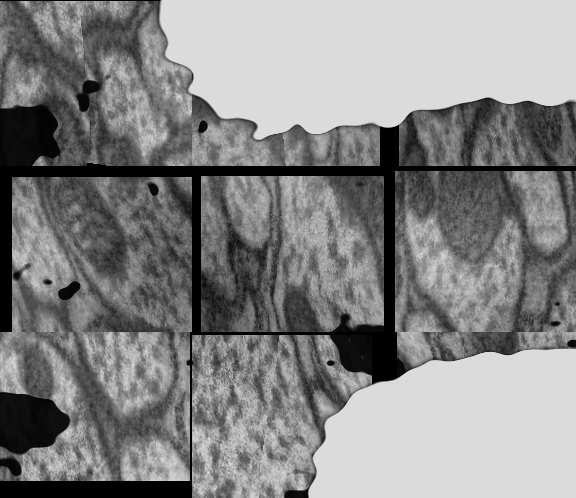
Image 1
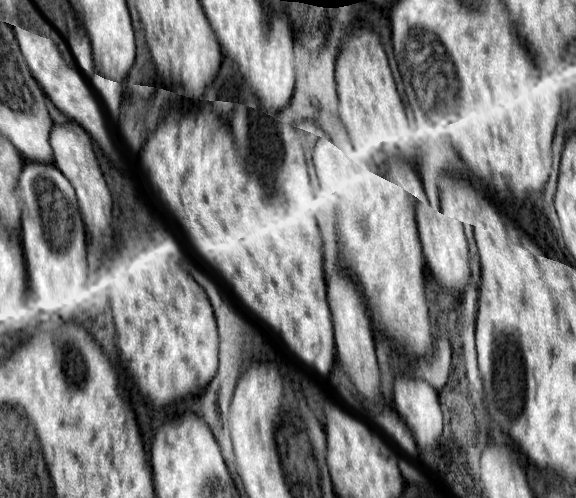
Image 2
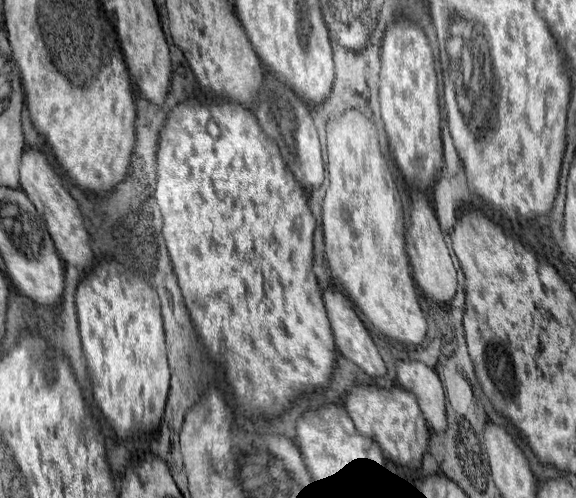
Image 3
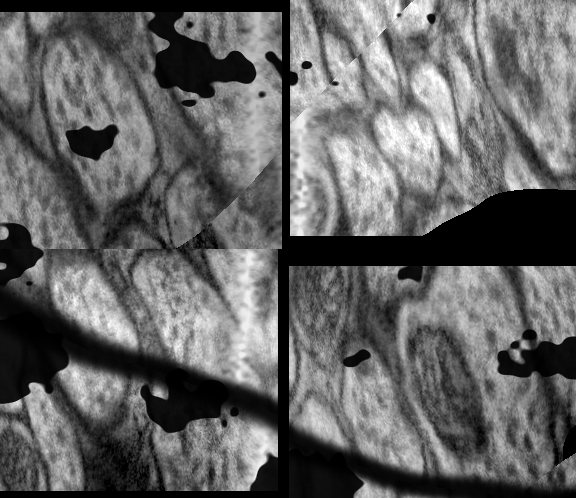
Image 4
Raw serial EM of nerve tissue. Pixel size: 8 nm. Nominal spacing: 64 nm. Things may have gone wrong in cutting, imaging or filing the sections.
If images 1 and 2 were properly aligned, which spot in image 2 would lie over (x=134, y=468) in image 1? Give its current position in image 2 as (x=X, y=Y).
(x=167, y=449)

